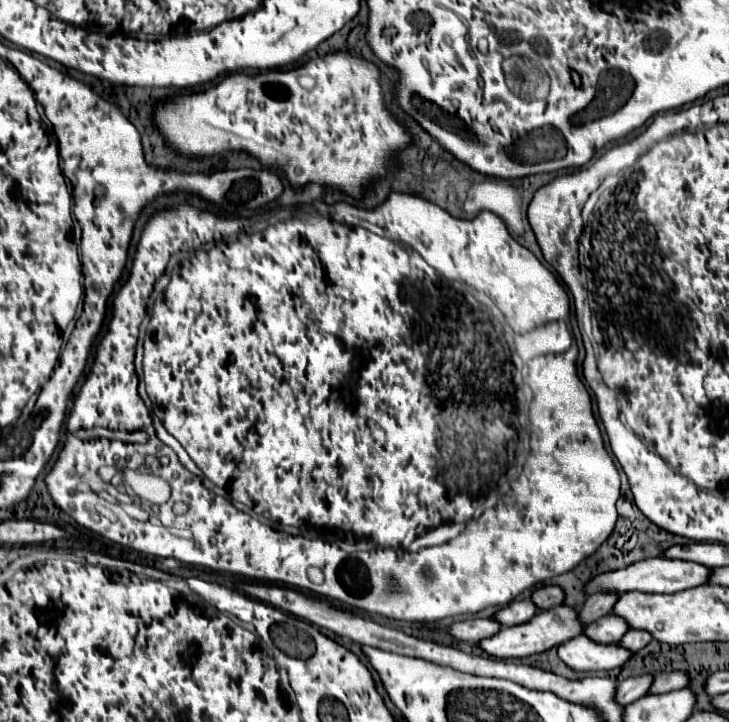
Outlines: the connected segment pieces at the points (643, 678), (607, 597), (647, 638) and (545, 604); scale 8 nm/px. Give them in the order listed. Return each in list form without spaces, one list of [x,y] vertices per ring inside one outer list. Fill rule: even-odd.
[[[649,673],[639,675],[639,677],[629,677],[619,683],[617,701],[621,701],[621,705],[629,705],[631,701],[637,701],[639,697],[647,695],[651,685],[653,685],[653,675]]]
[[[597,591],[597,593],[589,595],[585,605],[581,607],[581,621],[585,621],[585,625],[589,625],[591,621],[597,621],[599,617],[611,613],[617,599],[619,599],[617,591]]]
[[[629,629],[629,633],[625,633],[625,637],[619,641],[621,645],[625,645],[629,651],[639,651],[639,649],[643,649],[645,645],[649,645],[651,643],[651,635],[647,633],[647,631],[643,631],[643,629]]]
[[[543,585],[533,591],[531,599],[539,607],[539,611],[547,611],[547,609],[553,609],[563,603],[565,591],[559,585]]]

